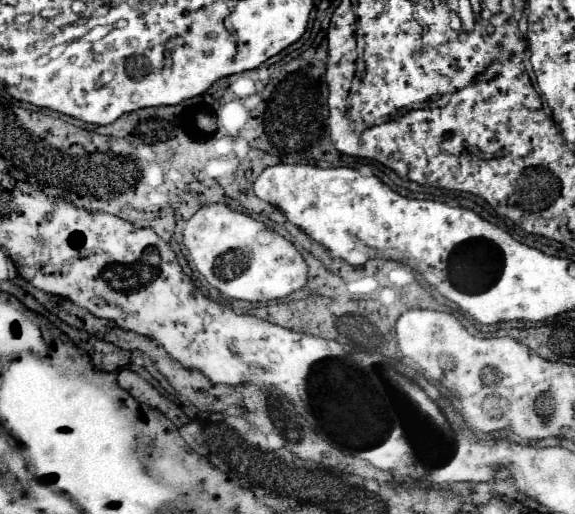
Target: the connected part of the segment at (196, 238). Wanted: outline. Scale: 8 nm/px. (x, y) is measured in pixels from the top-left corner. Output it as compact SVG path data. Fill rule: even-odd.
M211 204L197 210L183 228L183 244L199 274L231 300L279 300L303 288L307 282L307 264L289 240L263 222L225 204Z

